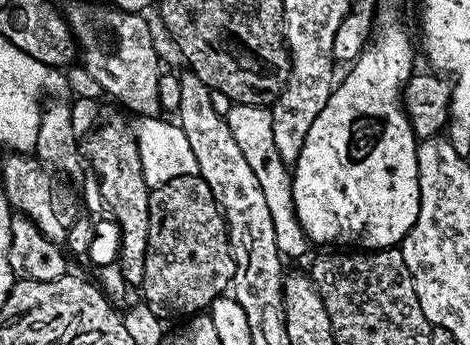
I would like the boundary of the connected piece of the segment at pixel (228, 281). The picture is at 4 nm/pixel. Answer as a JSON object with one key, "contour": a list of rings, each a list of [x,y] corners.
{"contour":[[[183,175],[179,179],[171,179],[171,183],[163,183],[156,186],[150,192],[149,202],[151,203],[151,215],[149,216],[149,242],[147,243],[147,263],[143,271],[143,283],[140,285],[140,292],[145,292],[145,301],[149,304],[149,309],[157,317],[179,317],[178,319],[188,319],[194,314],[200,314],[212,306],[215,298],[222,296],[232,286],[235,263],[229,250],[229,232],[225,226],[225,216],[221,213],[221,208],[215,203],[215,195],[211,195],[211,187],[201,176],[192,177]]]}

